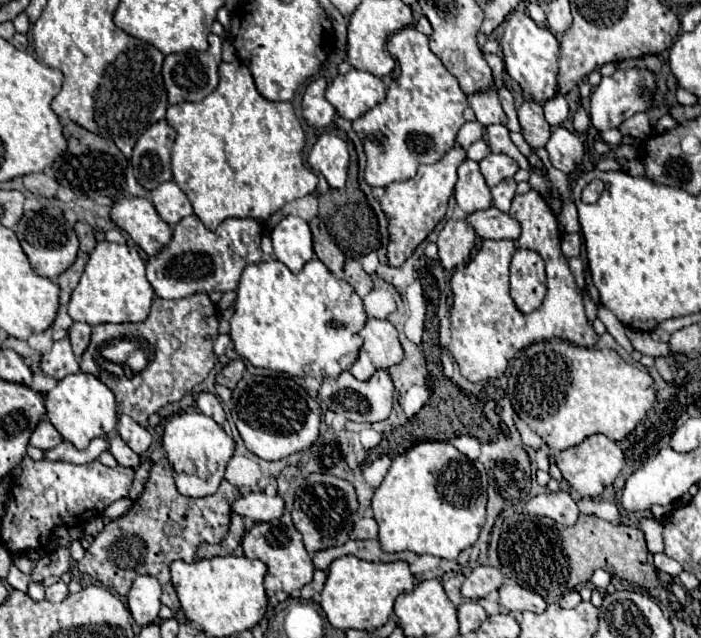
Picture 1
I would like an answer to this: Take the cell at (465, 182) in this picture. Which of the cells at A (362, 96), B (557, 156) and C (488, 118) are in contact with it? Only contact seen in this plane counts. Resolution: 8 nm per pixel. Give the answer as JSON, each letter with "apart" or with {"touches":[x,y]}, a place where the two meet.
{"A":"apart","B":"apart","C":"apart"}

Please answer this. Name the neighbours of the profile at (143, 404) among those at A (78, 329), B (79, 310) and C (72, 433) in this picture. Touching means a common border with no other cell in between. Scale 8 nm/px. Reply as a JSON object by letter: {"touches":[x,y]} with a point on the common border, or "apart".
{"A":{"touches":[88,344]},"B":{"touches":[128,322]},"C":{"touches":[106,386]}}

